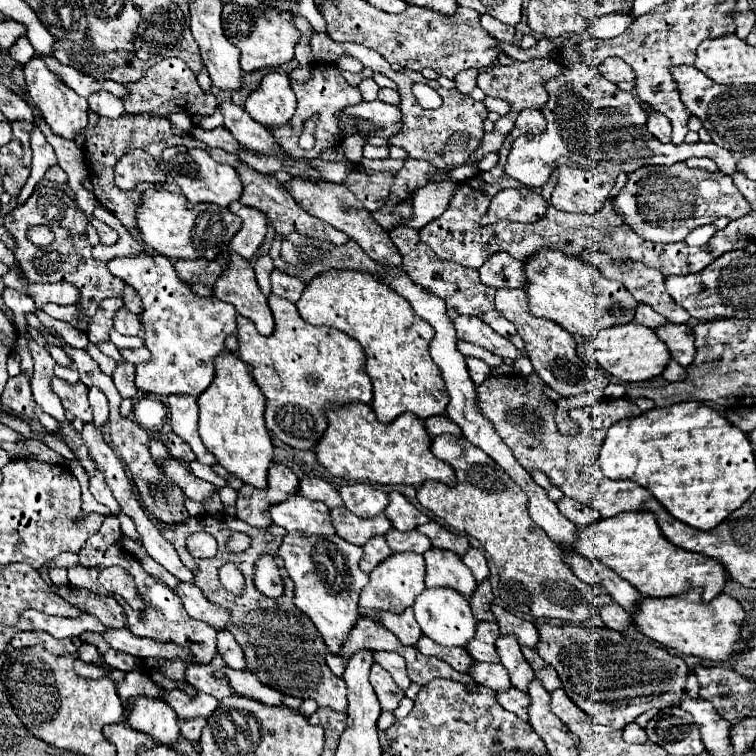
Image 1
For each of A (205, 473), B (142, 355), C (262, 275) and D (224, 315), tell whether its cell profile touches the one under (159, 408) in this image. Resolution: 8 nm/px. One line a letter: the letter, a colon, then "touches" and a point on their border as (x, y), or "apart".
A: apart
B: apart
C: apart
D: touches (150, 393)

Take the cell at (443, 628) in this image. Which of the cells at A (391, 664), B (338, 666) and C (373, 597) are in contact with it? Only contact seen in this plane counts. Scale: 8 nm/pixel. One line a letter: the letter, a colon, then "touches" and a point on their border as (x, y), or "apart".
A: apart
B: apart
C: touches (417, 595)

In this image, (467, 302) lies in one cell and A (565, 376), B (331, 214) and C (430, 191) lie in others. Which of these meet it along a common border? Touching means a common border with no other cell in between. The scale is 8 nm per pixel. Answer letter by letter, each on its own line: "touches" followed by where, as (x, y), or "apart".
A: touches (501, 313)
B: touches (396, 247)
C: touches (409, 226)

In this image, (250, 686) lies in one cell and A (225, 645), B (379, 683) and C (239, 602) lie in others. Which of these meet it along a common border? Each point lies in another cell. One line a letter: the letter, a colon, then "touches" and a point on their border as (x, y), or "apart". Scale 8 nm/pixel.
A: touches (234, 668)
B: apart
C: touches (264, 683)

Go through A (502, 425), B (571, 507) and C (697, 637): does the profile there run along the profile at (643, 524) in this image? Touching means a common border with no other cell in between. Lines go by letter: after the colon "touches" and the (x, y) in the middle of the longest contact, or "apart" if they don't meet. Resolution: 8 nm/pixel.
A: touches (619, 513)
B: touches (589, 523)
C: touches (673, 595)

